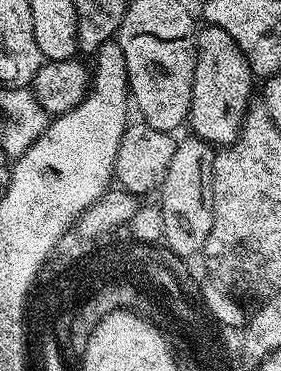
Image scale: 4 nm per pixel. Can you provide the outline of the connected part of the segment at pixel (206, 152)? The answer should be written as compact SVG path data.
M186 134L174 146L172 162L168 166L168 174L164 174L164 182L160 189L160 207L164 226L162 240L165 247L179 258L194 256L203 251L206 239L212 230L214 217L214 199L212 198L212 170L216 152L206 140L193 134Z

